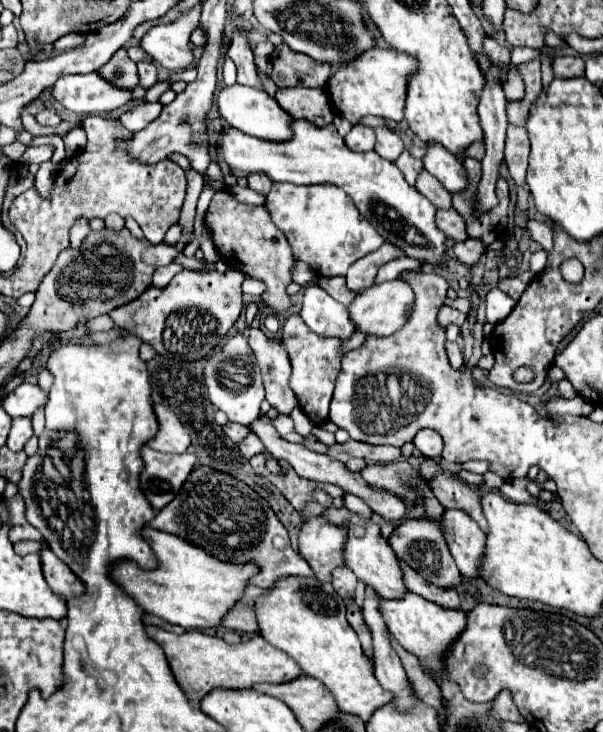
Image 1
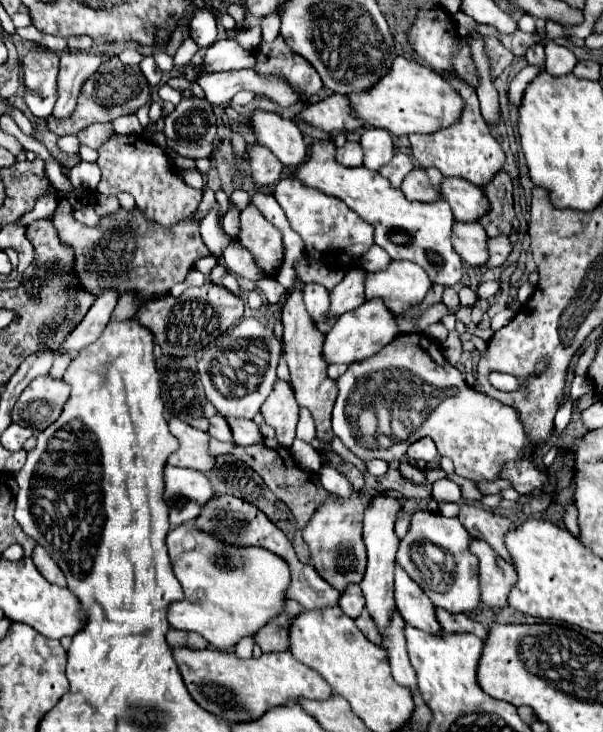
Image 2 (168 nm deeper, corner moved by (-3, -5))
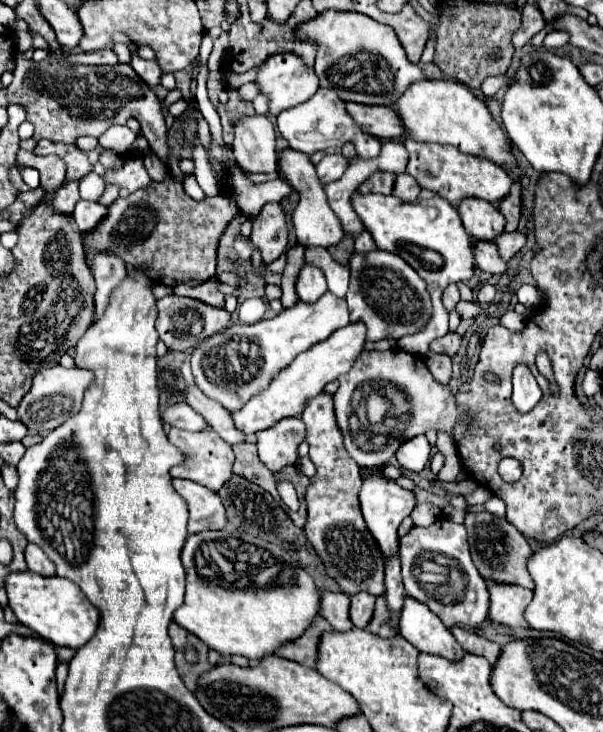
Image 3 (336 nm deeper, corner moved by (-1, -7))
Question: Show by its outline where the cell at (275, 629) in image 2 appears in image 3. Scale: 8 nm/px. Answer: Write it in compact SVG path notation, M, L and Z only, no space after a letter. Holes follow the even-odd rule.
M316 615L312 619L312 625L304 631L304 635L300 635L296 641L288 641L286 645L280 645L276 649L276 655L302 663L306 667L314 667L316 661L316 645L320 639L320 633L324 631L332 631L332 627L328 625L328 621L320 615Z

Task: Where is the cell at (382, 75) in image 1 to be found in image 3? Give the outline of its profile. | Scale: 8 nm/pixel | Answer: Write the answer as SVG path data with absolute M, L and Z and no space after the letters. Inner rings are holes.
M424 79L412 83L404 91L404 95L396 101L396 113L402 121L402 127L408 133L406 135L408 139L448 143L468 155L478 155L478 157L488 157L492 161L498 161L498 165L510 167L516 177L522 175L522 169L518 167L518 161L510 151L506 135L502 133L500 125L492 119L484 101L478 99L468 87L456 81Z

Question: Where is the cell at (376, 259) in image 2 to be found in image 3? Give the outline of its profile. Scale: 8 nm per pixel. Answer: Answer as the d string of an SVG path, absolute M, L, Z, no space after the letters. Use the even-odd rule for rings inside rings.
M364 231L364 233L360 235L360 239L356 241L354 249L356 249L356 253L358 253L358 255L366 255L366 253L370 253L372 249L376 249L376 245L374 245L372 237L368 237L368 231Z

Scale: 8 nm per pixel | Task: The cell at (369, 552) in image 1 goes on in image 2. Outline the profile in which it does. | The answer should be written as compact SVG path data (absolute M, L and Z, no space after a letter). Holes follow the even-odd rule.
M396 565L396 581L394 581L394 593L396 593L396 607L406 619L410 627L416 627L426 633L442 635L442 627L438 619L434 617L434 603L426 599L426 593L414 583L402 567Z

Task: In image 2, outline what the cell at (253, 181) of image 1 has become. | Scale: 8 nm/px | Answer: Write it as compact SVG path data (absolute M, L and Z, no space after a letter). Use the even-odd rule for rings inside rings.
M248 141L246 151L248 151L252 179L258 185L272 185L280 179L280 173L284 169L284 165L272 155L272 151L268 151L268 147L264 147L258 141Z

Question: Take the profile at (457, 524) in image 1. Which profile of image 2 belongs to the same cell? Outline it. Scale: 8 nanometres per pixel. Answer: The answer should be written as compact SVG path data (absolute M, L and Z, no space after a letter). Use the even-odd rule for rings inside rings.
M472 539L470 551L480 559L480 583L482 603L486 607L508 607L510 587L516 583L516 571L504 559L500 559L492 547L484 541Z

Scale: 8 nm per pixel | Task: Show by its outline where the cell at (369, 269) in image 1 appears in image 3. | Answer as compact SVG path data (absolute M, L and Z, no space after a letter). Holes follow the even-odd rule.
M326 291L316 303L298 303L274 319L262 319L252 325L232 325L202 341L192 353L192 375L196 385L210 399L228 411L240 411L254 395L268 389L280 369L286 369L300 353L330 337L332 331L348 325L348 303Z

